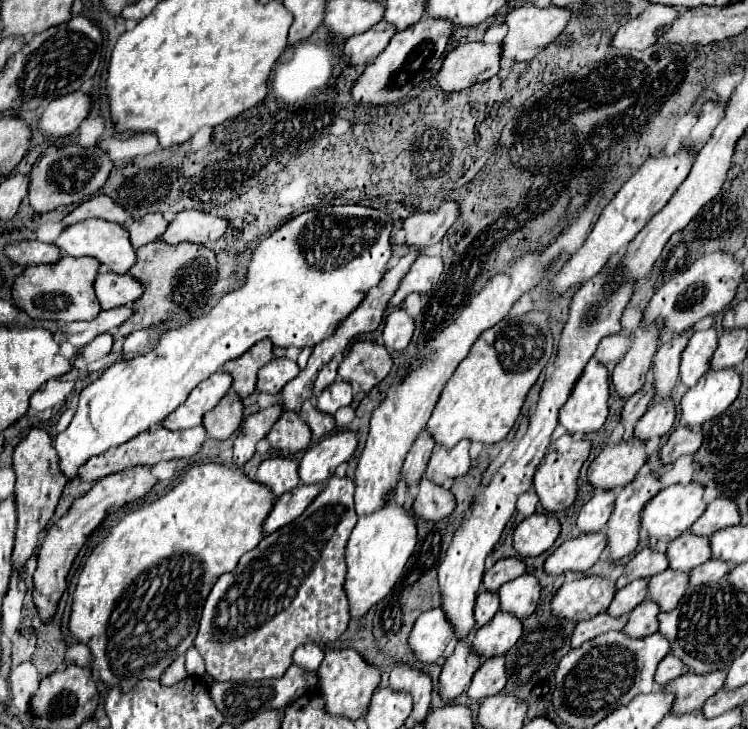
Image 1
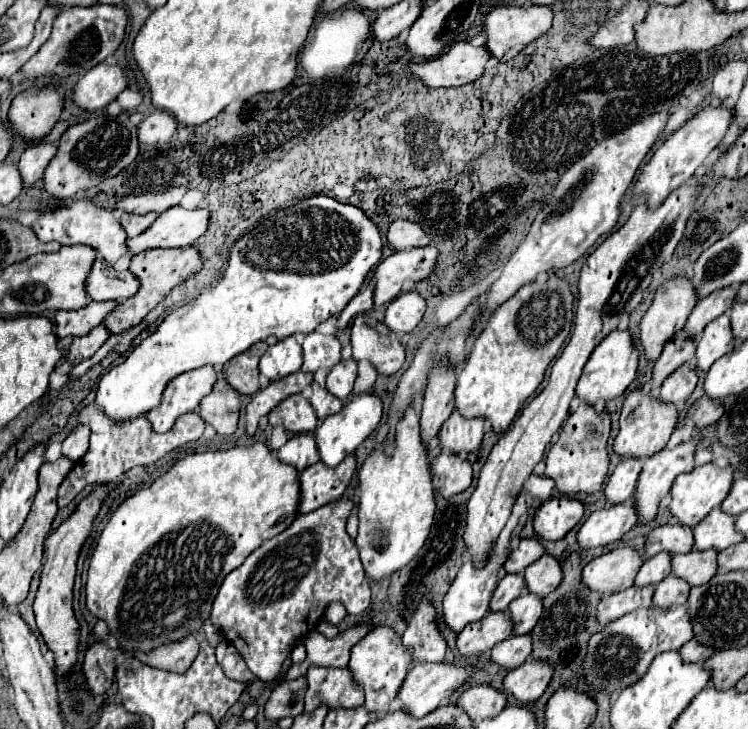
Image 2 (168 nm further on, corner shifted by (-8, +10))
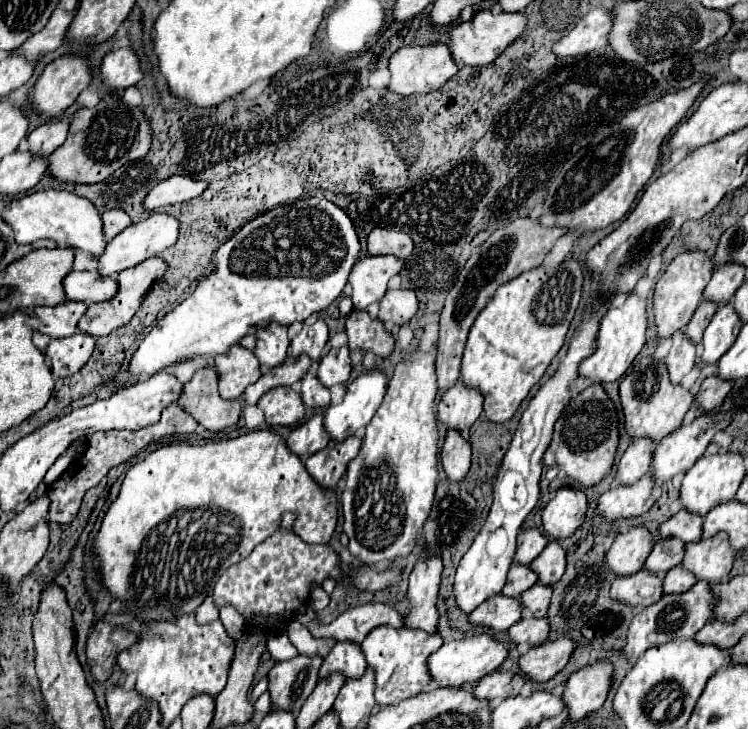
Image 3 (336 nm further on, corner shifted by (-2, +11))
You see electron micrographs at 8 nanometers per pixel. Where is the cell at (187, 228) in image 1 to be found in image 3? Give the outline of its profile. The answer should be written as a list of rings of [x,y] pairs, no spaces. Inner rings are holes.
[[[154,212],[154,214],[150,214],[148,220],[128,226],[126,232],[120,232],[116,238],[112,238],[106,244],[104,254],[98,258],[98,272],[102,276],[114,276],[114,274],[122,272],[126,268],[132,268],[132,266],[140,264],[146,258],[158,256],[166,248],[174,246],[176,240],[178,240],[178,220],[174,220],[174,216],[170,216],[170,214]]]

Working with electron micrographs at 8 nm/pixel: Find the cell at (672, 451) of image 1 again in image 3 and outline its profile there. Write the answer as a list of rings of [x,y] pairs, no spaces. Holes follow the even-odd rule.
[[[708,376],[696,394],[696,402],[704,412],[712,412],[714,408],[722,406],[730,388],[732,388],[732,382],[724,382],[718,376]]]

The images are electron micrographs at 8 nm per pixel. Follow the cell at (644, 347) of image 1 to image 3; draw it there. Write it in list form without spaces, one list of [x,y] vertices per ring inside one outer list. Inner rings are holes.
[[[704,252],[680,254],[668,264],[666,272],[660,276],[654,288],[654,324],[656,324],[658,338],[668,338],[690,322],[690,316],[694,314],[696,306],[700,304],[704,288],[712,278],[714,268],[710,264],[712,264],[710,256]]]

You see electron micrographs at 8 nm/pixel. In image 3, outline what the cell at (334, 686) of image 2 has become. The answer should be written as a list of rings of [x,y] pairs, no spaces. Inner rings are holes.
[[[338,642],[330,654],[324,658],[322,668],[318,670],[318,680],[324,680],[326,676],[342,672],[346,680],[358,680],[366,672],[366,660],[358,644],[350,642]]]

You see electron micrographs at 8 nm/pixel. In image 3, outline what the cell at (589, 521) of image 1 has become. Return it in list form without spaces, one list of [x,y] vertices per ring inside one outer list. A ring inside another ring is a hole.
[[[646,438],[634,440],[618,462],[614,486],[630,486],[638,482],[650,470],[652,452],[654,452],[654,444],[650,440]]]

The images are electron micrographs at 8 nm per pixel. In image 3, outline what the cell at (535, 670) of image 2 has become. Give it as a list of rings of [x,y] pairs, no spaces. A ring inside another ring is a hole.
[[[558,638],[558,640],[550,640],[544,646],[534,646],[530,648],[524,656],[520,656],[518,666],[520,666],[520,674],[536,684],[544,684],[548,682],[556,672],[560,672],[572,650],[574,650],[576,642],[570,638]]]

